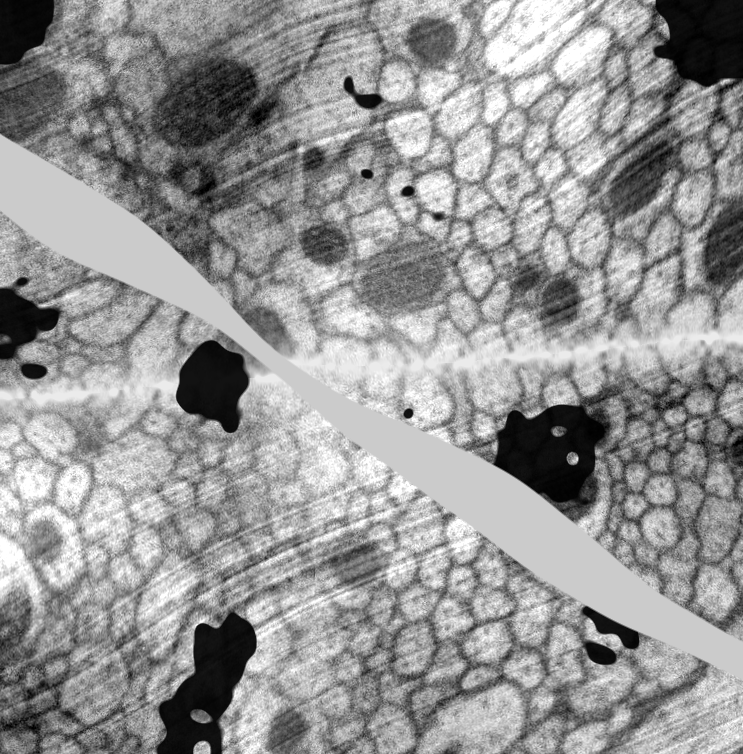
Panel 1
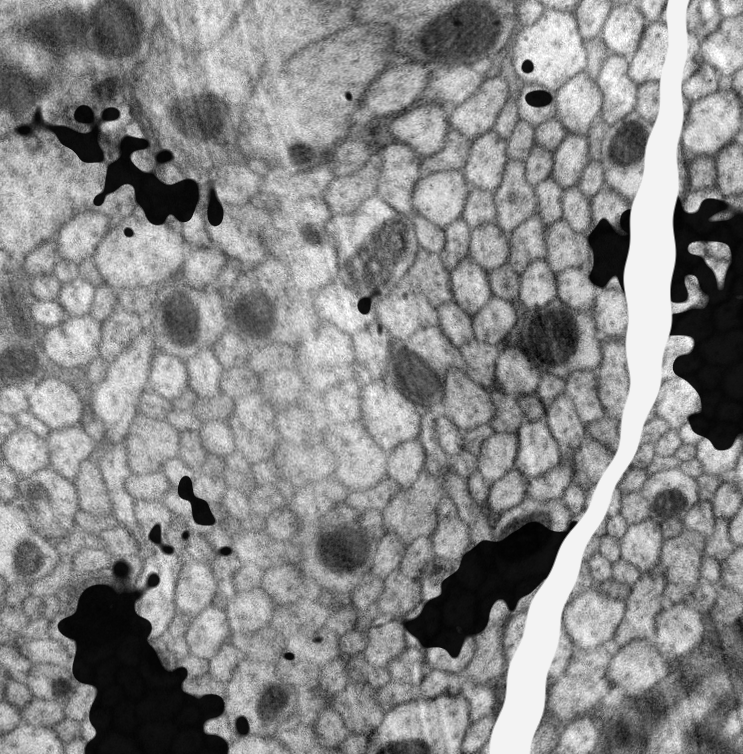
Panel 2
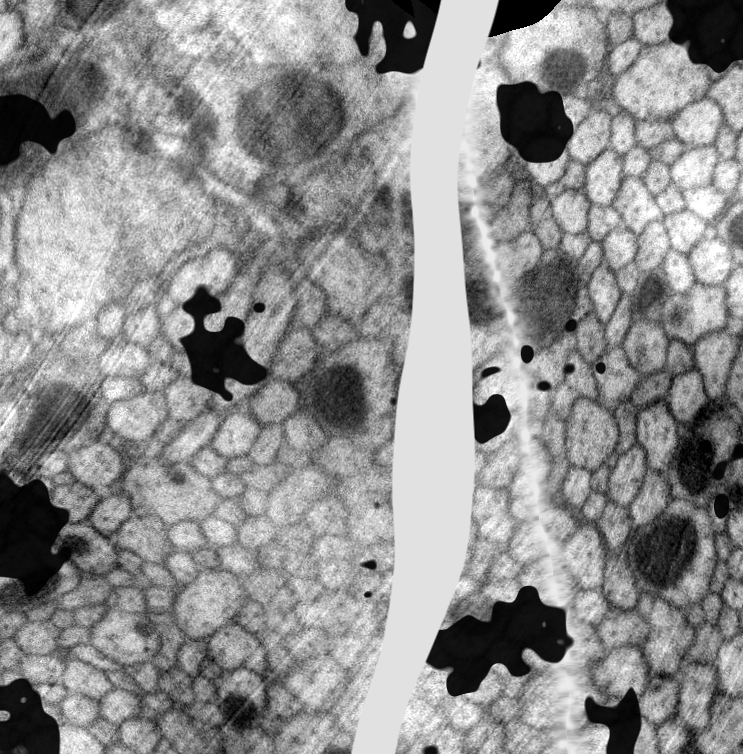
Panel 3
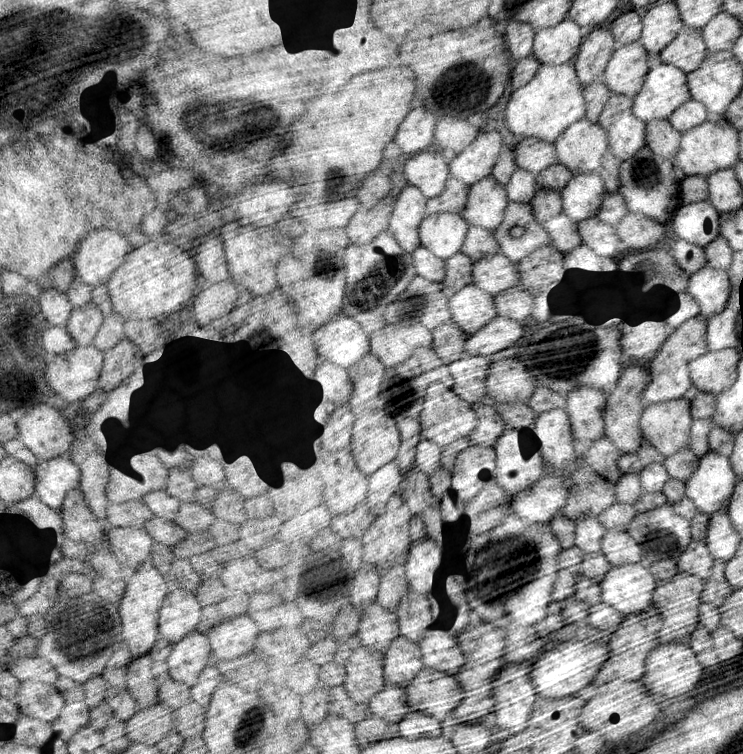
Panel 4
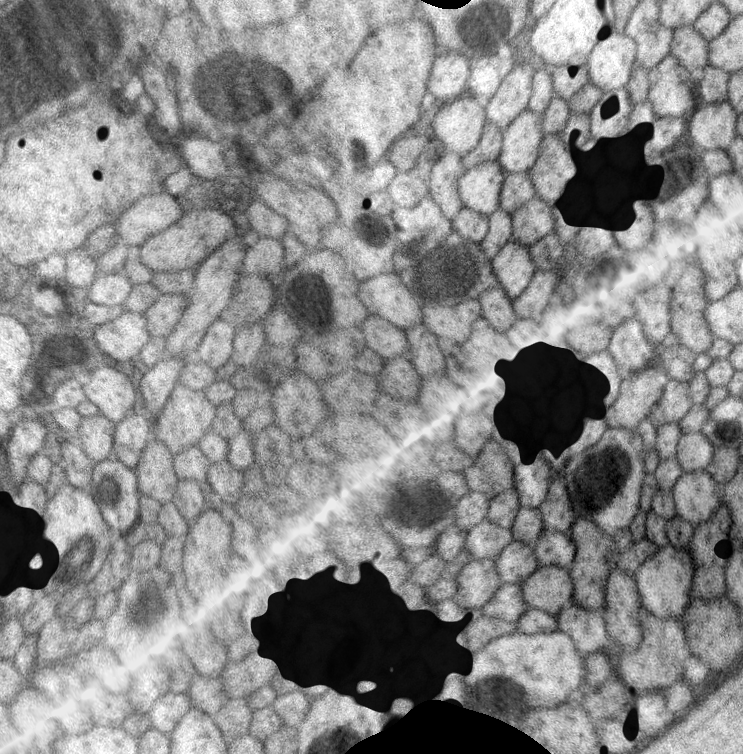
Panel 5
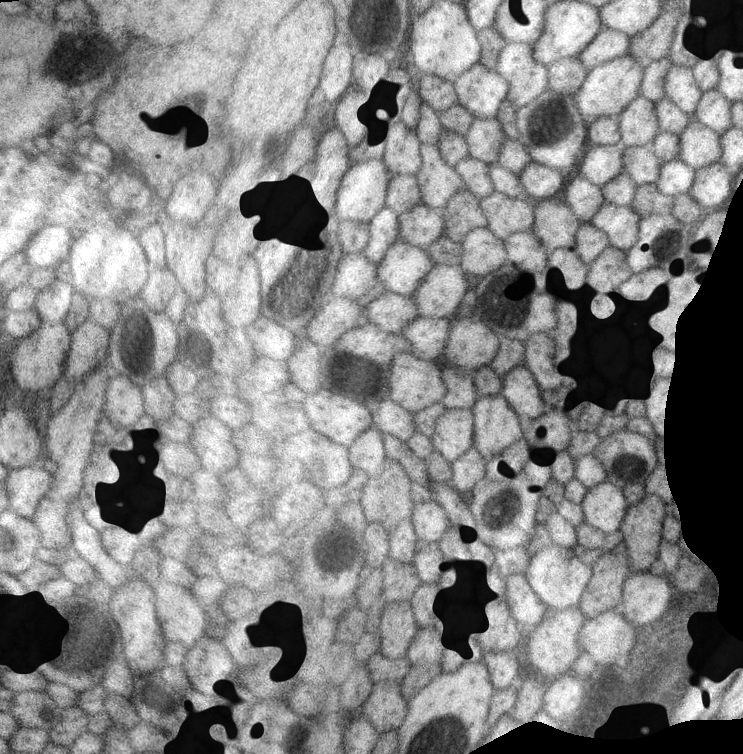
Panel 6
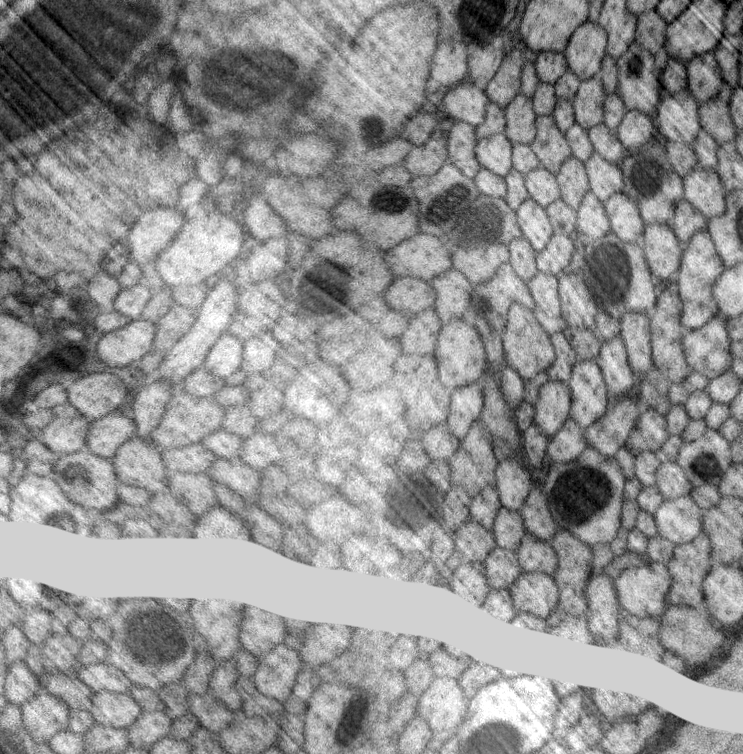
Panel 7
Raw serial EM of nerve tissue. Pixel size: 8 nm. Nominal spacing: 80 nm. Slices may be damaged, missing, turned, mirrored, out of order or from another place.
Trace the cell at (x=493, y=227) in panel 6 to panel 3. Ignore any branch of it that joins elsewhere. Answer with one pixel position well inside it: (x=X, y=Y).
(x=687, y=229)

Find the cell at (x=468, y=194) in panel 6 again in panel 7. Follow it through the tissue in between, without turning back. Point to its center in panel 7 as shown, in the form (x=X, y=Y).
(x=573, y=179)

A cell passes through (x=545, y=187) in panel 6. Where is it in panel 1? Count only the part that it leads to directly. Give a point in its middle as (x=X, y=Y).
(x=645, y=114)

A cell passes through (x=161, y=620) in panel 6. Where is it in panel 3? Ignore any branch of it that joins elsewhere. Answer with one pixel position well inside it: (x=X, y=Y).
(x=236, y=647)

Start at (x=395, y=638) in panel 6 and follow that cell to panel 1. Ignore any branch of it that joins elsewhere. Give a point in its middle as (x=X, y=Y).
(x=416, y=647)

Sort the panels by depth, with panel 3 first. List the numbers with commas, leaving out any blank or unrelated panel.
3, 1, 5, 7, 4, 2, 6

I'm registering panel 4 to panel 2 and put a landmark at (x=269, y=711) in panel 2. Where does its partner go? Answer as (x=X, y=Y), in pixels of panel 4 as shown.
(x=246, y=738)

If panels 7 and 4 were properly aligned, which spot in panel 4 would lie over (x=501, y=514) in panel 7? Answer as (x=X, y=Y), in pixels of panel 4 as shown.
(x=413, y=596)

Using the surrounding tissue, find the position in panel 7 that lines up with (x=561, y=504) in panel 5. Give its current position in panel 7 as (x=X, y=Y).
(x=544, y=511)

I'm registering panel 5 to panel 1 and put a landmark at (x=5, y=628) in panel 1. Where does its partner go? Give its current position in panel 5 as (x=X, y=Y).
(x=70, y=562)

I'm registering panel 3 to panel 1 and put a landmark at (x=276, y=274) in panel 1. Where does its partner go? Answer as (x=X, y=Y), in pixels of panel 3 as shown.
(x=368, y=326)

